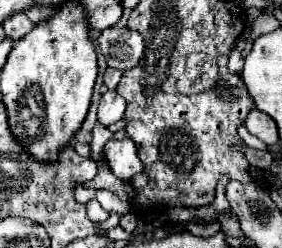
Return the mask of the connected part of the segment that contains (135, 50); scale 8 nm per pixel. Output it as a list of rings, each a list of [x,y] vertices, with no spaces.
[[[110,27],[100,33],[98,47],[106,57],[108,67],[126,71],[138,65],[144,53],[144,39],[138,31]]]

